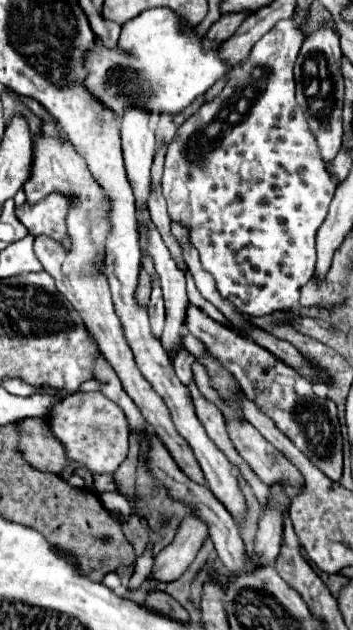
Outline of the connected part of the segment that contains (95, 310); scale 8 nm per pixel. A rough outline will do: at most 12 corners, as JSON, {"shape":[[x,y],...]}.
{"shape":[[39,134],[27,204],[69,198],[71,246],[35,254],[177,466],[205,484],[113,310],[109,198],[67,138]]}

